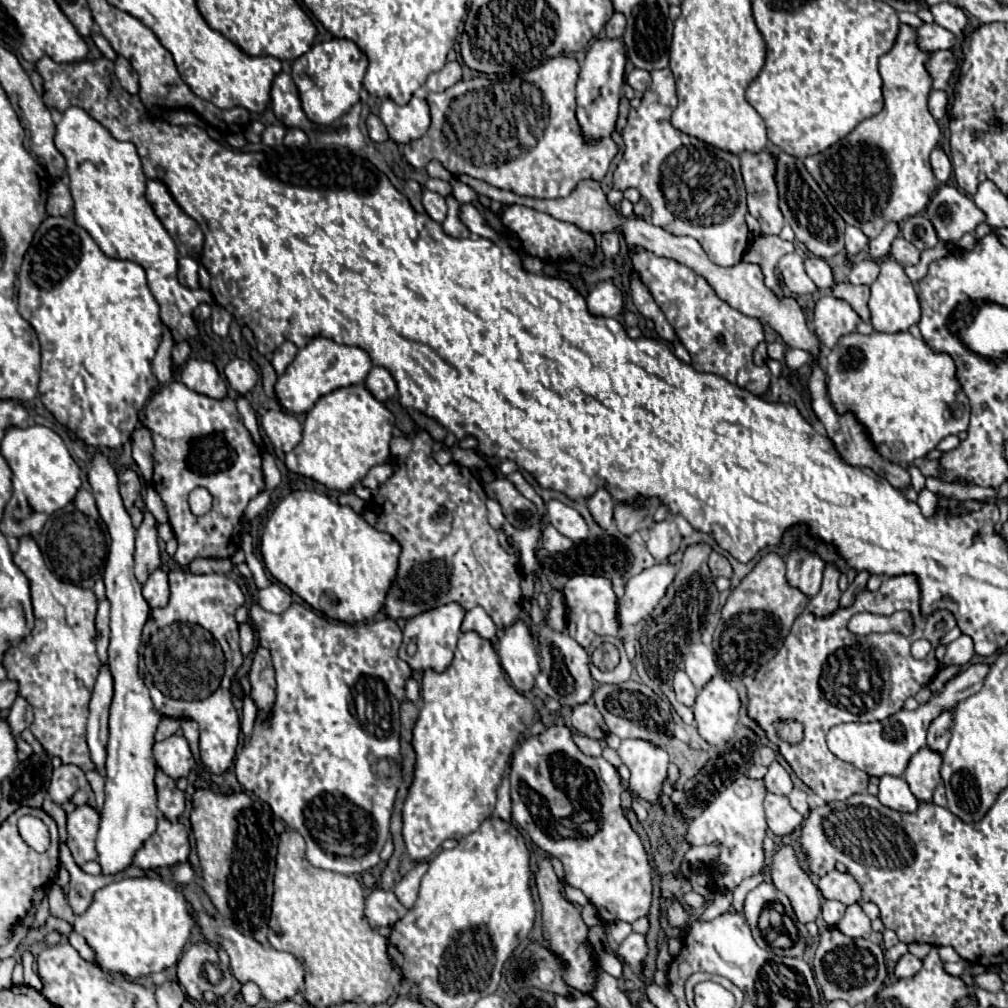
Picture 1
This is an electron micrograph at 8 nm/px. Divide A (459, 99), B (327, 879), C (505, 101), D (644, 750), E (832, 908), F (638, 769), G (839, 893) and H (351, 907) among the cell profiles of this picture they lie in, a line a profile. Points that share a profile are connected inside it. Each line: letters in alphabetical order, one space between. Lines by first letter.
A C
B H
D F
E
G

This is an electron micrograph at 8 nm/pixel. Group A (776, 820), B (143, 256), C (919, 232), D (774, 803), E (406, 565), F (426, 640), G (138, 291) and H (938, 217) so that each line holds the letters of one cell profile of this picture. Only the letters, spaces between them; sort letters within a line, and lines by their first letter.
A D
B
C
E
F
G
H

